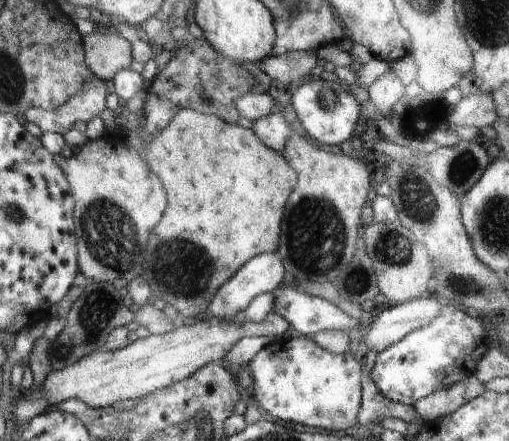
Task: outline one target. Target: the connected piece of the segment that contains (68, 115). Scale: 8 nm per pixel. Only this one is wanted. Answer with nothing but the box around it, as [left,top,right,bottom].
[24,78,107,135]

